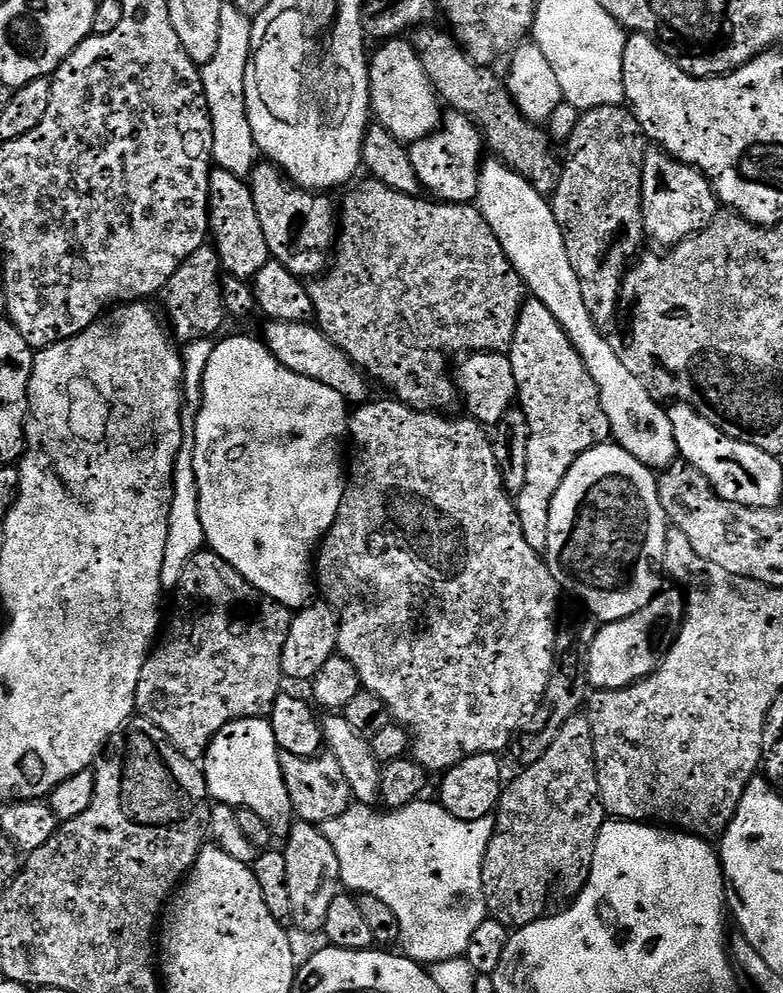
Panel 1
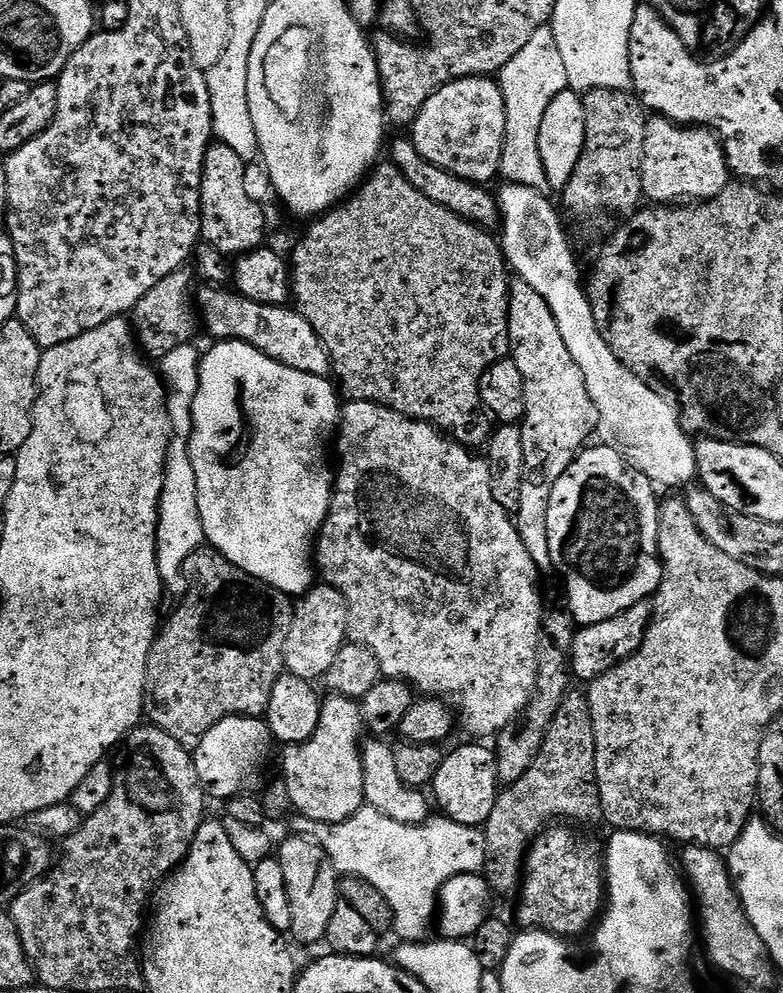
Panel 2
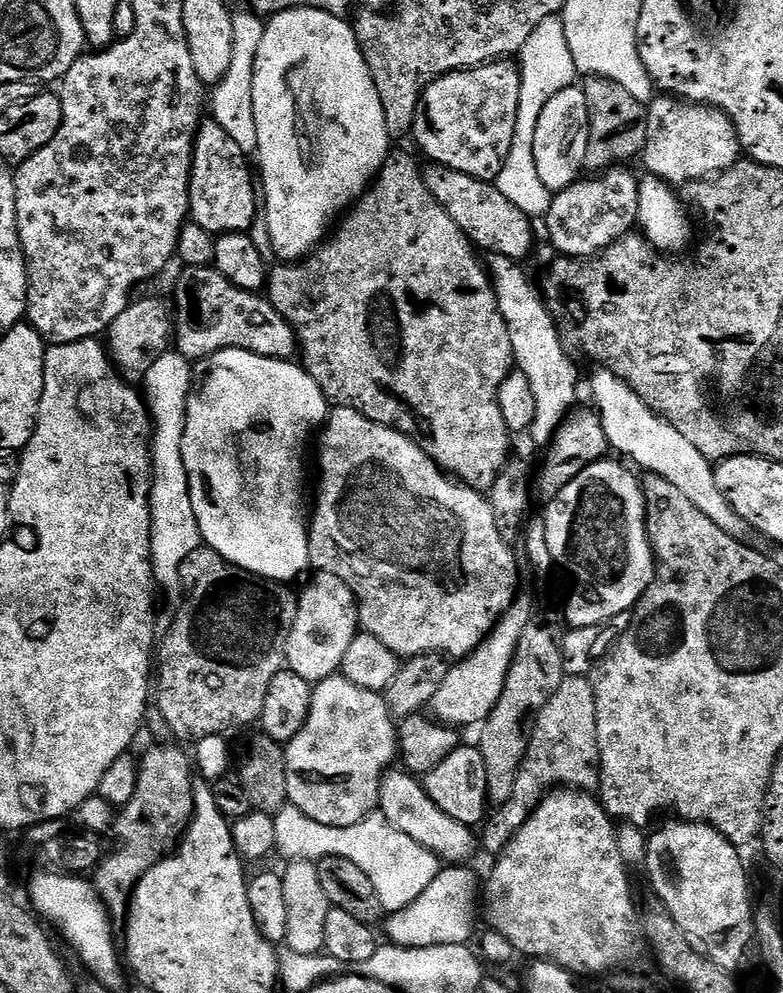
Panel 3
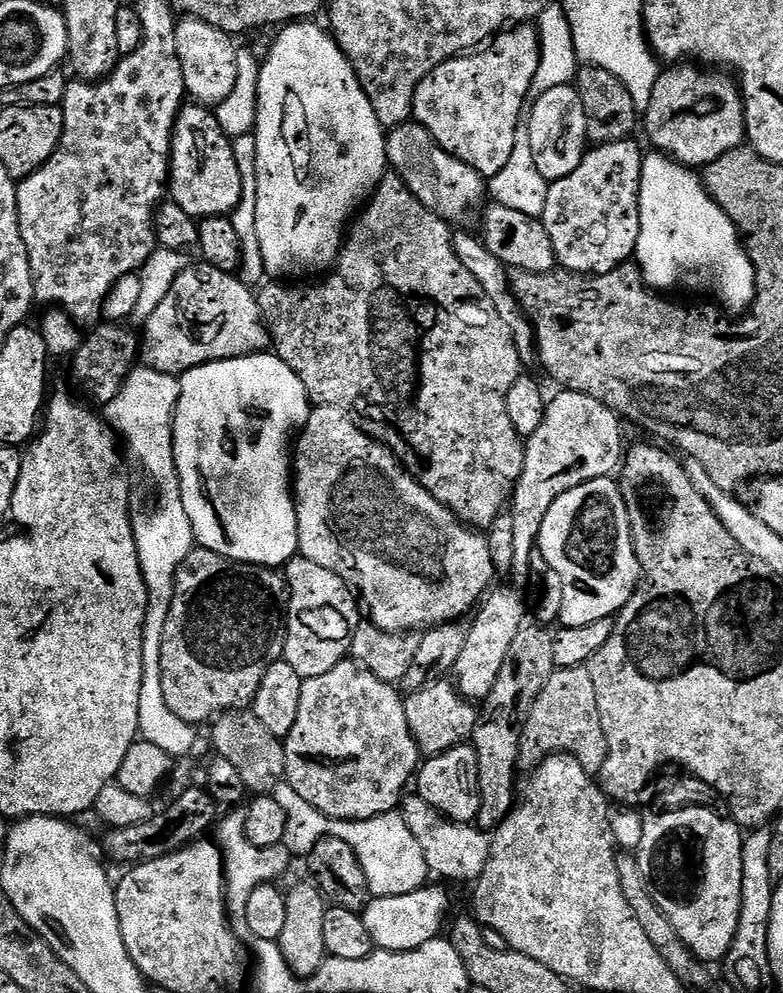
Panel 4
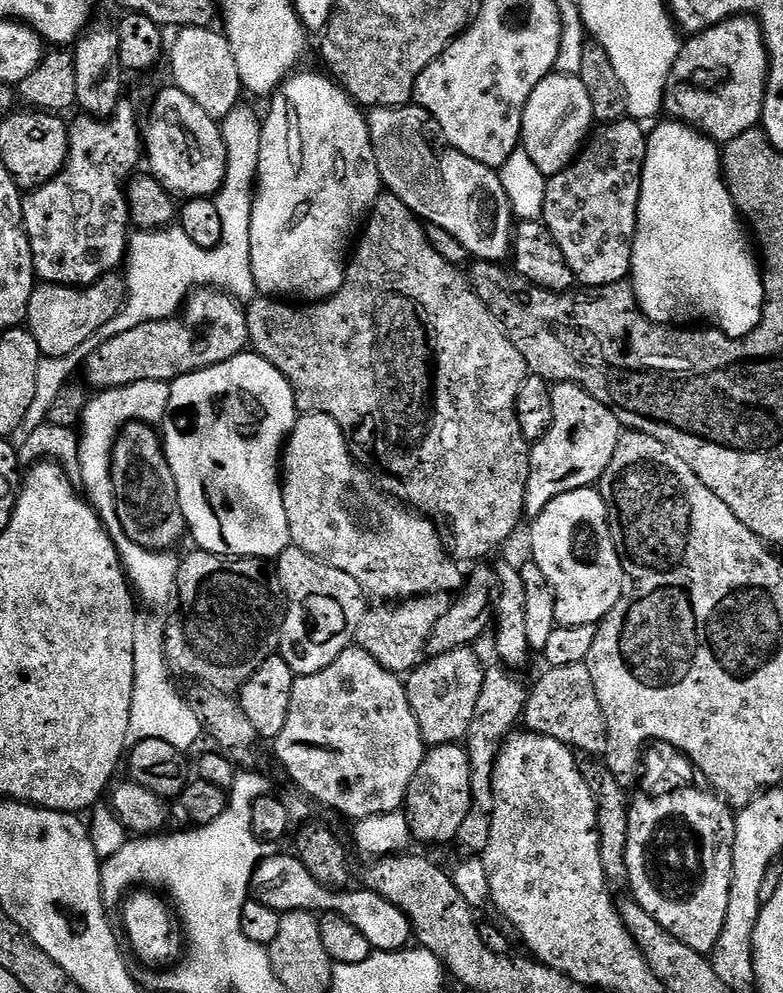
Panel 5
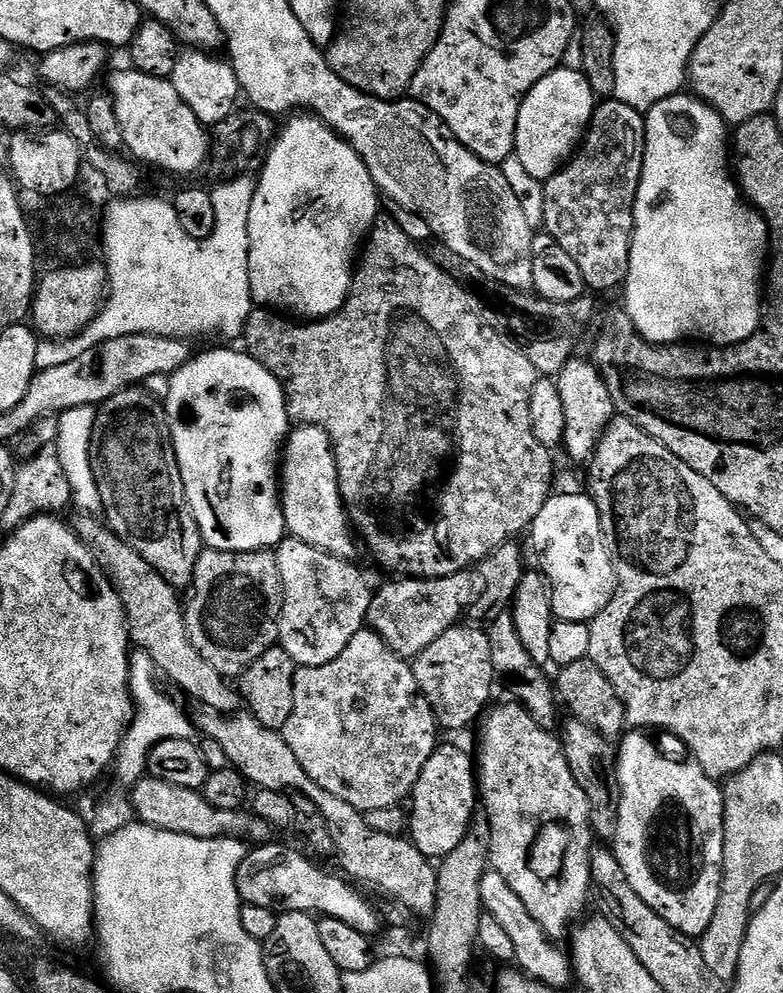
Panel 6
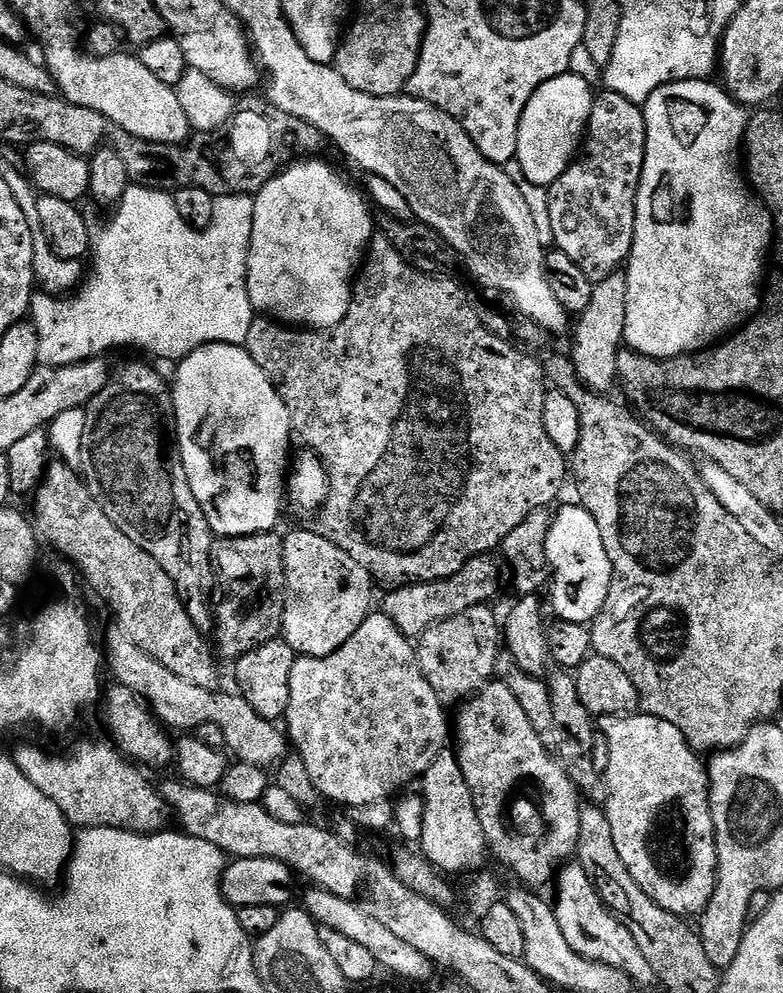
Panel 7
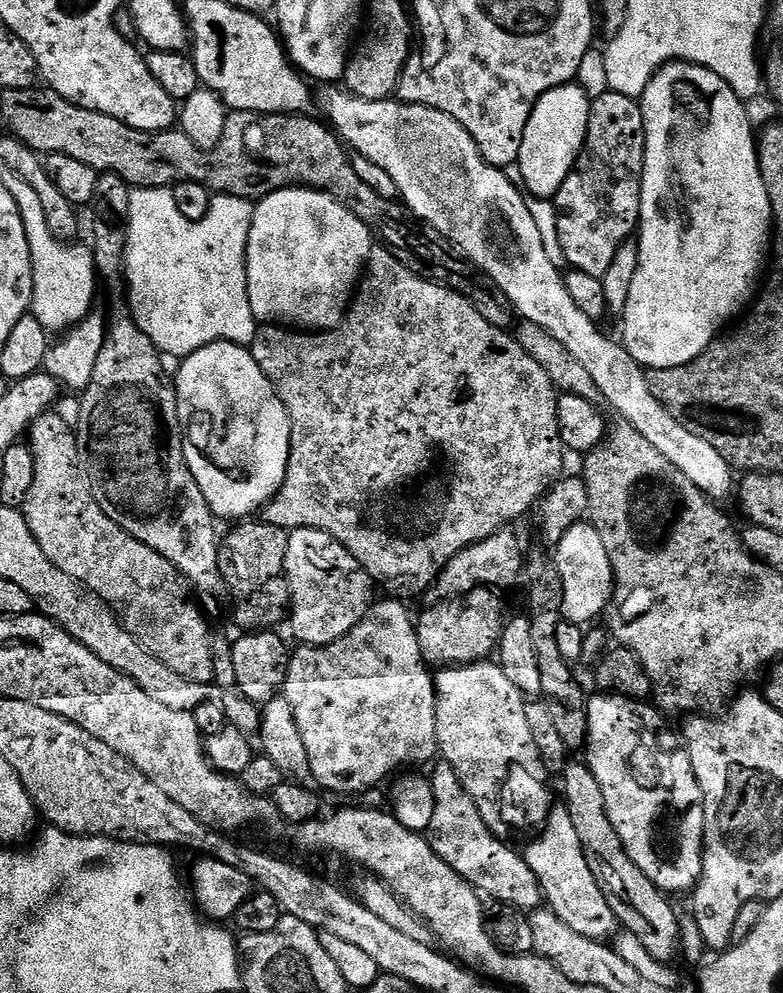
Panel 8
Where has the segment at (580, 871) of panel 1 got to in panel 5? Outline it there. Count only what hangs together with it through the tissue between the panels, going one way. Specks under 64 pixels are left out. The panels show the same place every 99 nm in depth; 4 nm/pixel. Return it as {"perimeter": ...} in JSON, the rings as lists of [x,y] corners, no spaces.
{"perimeter":[[[587,663],[544,670],[544,673],[537,678],[536,685],[531,685],[528,701],[524,707],[522,724],[529,732],[537,732],[554,738],[577,753],[588,752],[584,754],[592,758],[603,757],[604,753],[608,751],[608,723],[602,714],[602,706],[598,702],[598,690],[594,690],[594,678],[590,678]]]}

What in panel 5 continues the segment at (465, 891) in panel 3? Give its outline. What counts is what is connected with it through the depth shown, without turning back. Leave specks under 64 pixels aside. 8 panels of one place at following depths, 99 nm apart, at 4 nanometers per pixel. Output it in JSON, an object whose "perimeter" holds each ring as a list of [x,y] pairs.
{"perimeter":[[[277,854],[262,860],[252,875],[251,899],[262,902],[262,906],[270,906],[270,910],[278,913],[310,912],[313,914],[337,912],[351,922],[358,931],[370,941],[370,946],[378,952],[398,952],[409,947],[413,939],[412,924],[386,898],[376,892],[369,892],[363,886],[356,886],[351,890],[333,890],[322,886],[306,866],[302,866],[300,859],[294,854]]]}

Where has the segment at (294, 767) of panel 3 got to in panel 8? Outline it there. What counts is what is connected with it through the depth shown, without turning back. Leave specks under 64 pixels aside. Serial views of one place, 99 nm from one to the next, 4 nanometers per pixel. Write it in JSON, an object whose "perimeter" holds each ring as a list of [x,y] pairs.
{"perimeter":[[[384,598],[384,601],[373,603],[367,614],[350,631],[334,642],[324,644],[320,648],[300,646],[291,653],[288,661],[288,673],[284,679],[282,695],[290,702],[290,710],[294,710],[294,722],[298,722],[298,734],[302,734],[302,742],[306,745],[306,754],[310,754],[311,779],[317,780],[328,792],[349,792],[355,794],[368,788],[383,785],[384,779],[391,772],[399,773],[408,770],[411,764],[424,764],[427,760],[435,761],[438,756],[438,734],[436,733],[436,682],[429,665],[418,646],[418,634],[414,616],[408,613],[403,599]]]}

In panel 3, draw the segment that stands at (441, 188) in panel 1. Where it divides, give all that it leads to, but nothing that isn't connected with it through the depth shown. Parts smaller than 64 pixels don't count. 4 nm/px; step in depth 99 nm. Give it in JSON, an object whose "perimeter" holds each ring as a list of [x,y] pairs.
{"perimeter":[[[507,59],[440,76],[422,94],[411,139],[416,139],[431,163],[494,182],[514,142],[519,93],[519,67]]]}

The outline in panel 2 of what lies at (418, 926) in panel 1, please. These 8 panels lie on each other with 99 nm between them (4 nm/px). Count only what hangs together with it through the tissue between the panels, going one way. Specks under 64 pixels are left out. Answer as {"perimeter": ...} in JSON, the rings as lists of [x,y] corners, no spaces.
{"perimeter":[[[365,806],[346,822],[337,824],[314,822],[297,815],[291,831],[322,846],[341,877],[357,876],[376,887],[382,898],[390,902],[392,926],[401,941],[424,942],[438,916],[442,886],[455,876],[479,873],[486,862],[486,838],[479,827],[459,824],[443,814],[437,817],[422,824],[403,824]]]}

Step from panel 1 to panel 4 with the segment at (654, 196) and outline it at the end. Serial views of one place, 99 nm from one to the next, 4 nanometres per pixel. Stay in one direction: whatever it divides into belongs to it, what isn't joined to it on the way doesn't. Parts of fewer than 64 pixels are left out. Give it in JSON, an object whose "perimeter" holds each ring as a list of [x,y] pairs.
{"perimeter":[[[680,62],[675,66],[665,67],[654,82],[650,106],[646,106],[642,114],[642,132],[643,128],[655,151],[671,156],[679,164],[693,170],[703,169],[705,164],[722,158],[722,154],[745,143],[744,98],[740,94],[739,83],[723,71],[705,70],[692,62]]]}

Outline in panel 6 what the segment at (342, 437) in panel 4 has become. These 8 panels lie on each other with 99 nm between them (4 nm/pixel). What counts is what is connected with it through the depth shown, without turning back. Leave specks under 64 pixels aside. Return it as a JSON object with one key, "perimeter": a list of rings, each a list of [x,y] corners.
{"perimeter":[[[317,424],[293,427],[283,445],[280,505],[284,511],[284,527],[291,539],[306,542],[343,560],[357,559],[358,540],[340,493],[332,439]]]}

